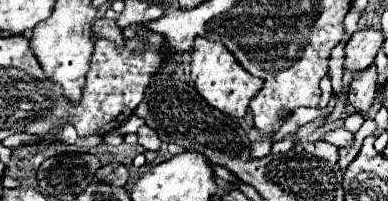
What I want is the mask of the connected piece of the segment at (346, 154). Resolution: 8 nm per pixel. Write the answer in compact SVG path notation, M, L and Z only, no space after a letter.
M363 128L363 130L359 130L359 132L355 134L355 142L353 142L353 146L339 148L339 166L349 166L349 164L355 160L355 156L359 154L361 142L363 142L363 138L365 138L365 136L363 136L365 130L367 130L367 128Z

